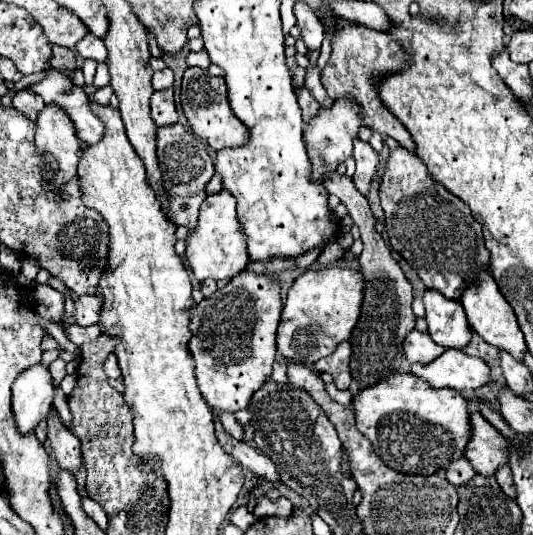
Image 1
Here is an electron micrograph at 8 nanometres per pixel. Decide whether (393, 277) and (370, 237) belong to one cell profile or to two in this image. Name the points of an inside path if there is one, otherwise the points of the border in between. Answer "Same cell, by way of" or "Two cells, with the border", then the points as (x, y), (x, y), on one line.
Same cell, by way of (380, 257)

